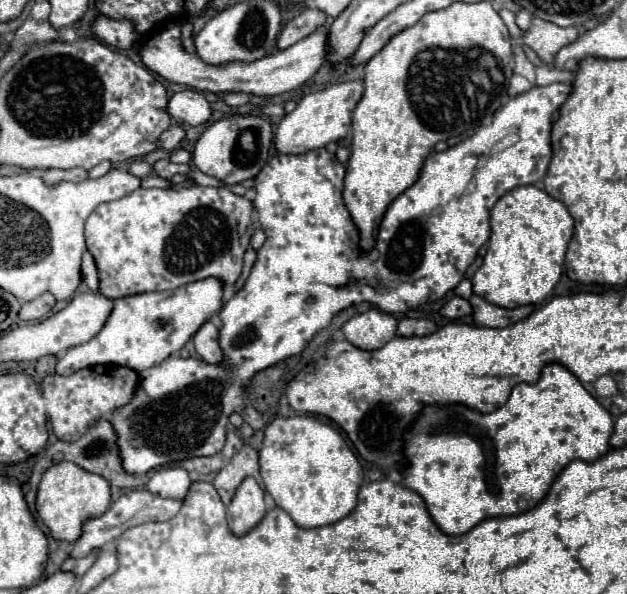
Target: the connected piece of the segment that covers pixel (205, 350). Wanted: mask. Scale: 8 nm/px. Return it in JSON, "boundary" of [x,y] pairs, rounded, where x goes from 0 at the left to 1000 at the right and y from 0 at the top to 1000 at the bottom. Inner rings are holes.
{"boundary":[[[330,539],[314,559],[311,559],[311,589],[327,609],[352,609],[356,593],[349,589],[349,556]]]}

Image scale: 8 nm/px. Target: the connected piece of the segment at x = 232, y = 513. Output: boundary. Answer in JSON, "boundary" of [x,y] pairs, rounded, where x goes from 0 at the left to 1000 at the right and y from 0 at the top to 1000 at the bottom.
{"boundary":[[[391,805],[378,822],[372,845],[362,852],[362,879],[375,902],[391,902],[404,892],[423,869],[419,825],[407,805]]]}

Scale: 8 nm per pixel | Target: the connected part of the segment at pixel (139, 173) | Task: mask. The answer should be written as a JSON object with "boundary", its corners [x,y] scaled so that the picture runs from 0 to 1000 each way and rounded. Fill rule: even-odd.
{"boundary":[[[217,269],[209,274],[206,290],[222,300],[231,298],[241,291],[244,279],[230,269]]]}

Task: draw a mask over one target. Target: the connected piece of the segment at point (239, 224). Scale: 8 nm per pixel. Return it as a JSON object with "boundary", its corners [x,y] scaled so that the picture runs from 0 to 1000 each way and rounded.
{"boundary":[[[282,313],[282,316],[219,316],[199,333],[167,340],[136,374],[139,421],[148,428],[158,465],[158,495],[187,505],[225,492],[260,492],[295,481],[301,475],[349,468],[359,481],[372,481],[388,451],[388,428],[397,414],[404,343],[391,330],[372,327],[365,316],[337,313]]]}

